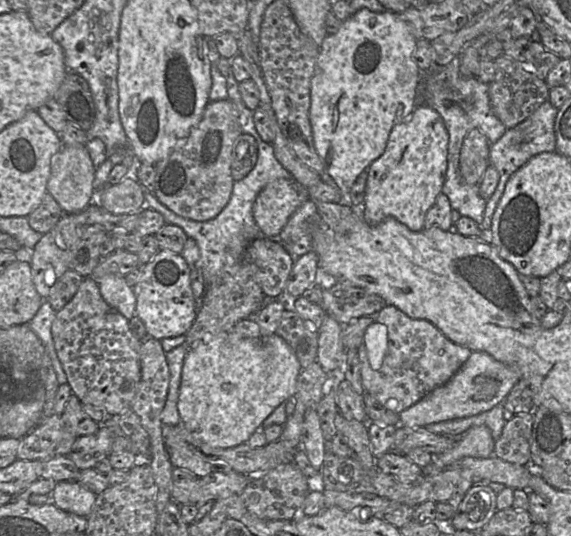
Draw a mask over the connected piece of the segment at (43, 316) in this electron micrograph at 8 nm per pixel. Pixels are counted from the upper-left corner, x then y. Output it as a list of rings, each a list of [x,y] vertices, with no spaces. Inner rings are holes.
[[[47,299],[42,300],[42,305],[39,311],[29,324],[31,329],[43,343],[56,372],[58,383],[61,385],[68,383],[68,380],[62,364],[58,358],[51,333],[51,327],[56,313],[57,312],[52,308]]]

